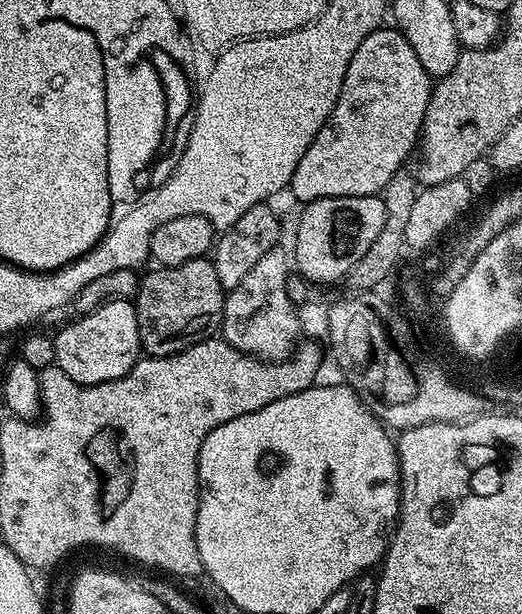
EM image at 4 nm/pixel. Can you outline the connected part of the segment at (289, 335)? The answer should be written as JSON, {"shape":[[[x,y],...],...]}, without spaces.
{"shape":[[[277,247],[262,255],[262,259],[258,259],[246,274],[246,279],[242,279],[242,283],[231,289],[224,299],[223,340],[261,361],[287,361],[301,340],[300,317],[296,314],[299,313],[298,307],[286,291],[290,257],[282,250]]]}

